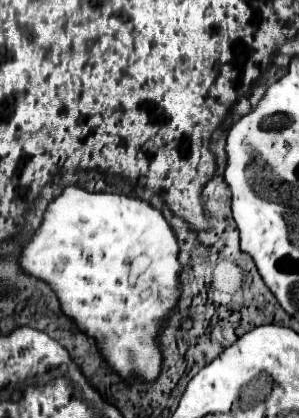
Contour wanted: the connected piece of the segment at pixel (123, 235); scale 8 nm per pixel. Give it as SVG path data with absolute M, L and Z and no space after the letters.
M76 185L66 187L62 195L48 205L40 229L20 255L20 265L26 273L50 283L62 303L62 311L72 317L82 331L96 337L102 355L124 379L130 375L138 375L146 381L158 377L162 355L158 353L154 337L158 335L158 325L166 321L168 311L180 295L178 275L182 269L178 263L176 237L158 209L128 195L90 193Z

